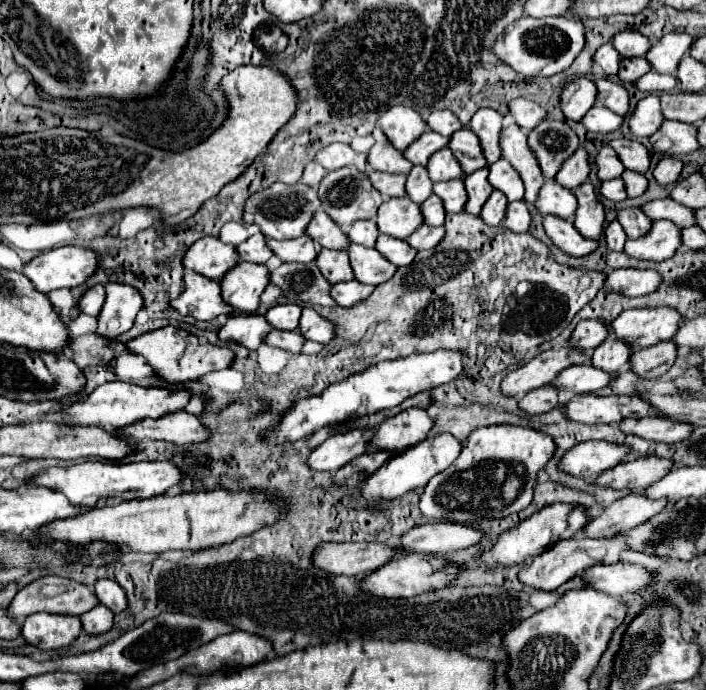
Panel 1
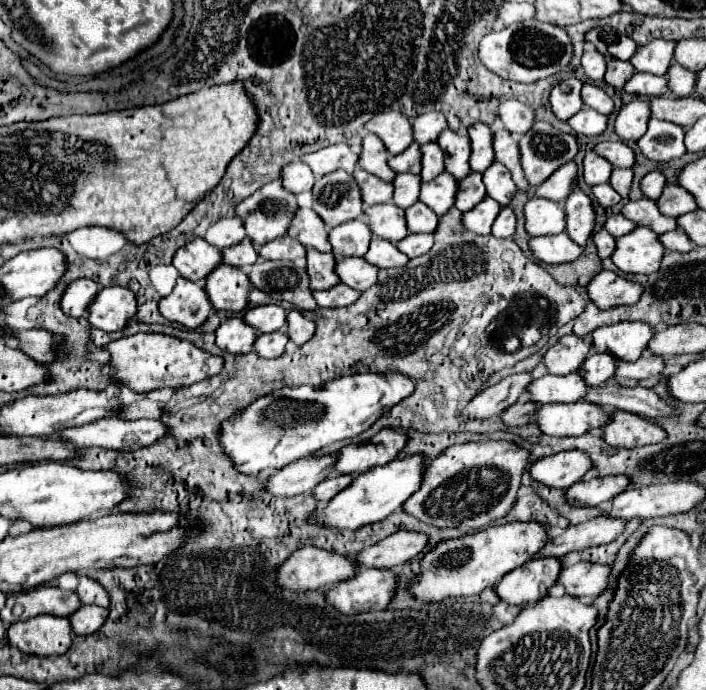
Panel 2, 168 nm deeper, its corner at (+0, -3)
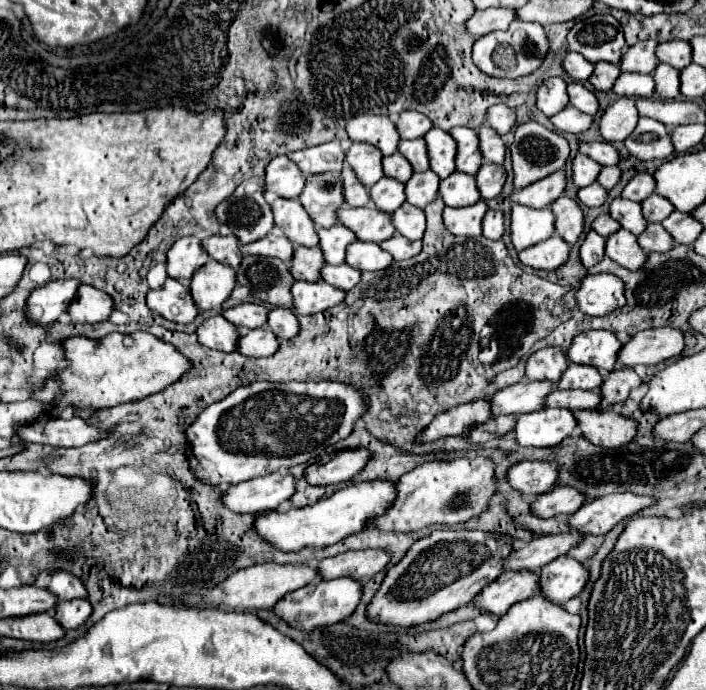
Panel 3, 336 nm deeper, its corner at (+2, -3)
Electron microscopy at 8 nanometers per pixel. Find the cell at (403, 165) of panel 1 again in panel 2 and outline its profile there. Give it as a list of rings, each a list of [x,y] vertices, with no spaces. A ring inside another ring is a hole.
[[[367,134],[363,138],[363,150],[359,154],[359,166],[365,172],[379,176],[385,182],[391,182],[395,178],[395,172],[387,166],[387,148],[373,134]]]

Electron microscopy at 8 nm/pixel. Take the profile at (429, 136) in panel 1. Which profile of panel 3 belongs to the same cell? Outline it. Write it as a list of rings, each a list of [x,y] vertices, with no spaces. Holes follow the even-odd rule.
[[[395,152],[393,156],[385,156],[383,158],[383,172],[389,178],[395,178],[399,182],[407,182],[413,176],[413,168],[411,164],[401,156],[401,152]]]

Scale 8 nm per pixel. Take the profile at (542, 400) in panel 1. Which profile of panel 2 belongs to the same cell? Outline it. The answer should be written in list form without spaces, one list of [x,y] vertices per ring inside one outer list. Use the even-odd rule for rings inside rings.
[[[515,402],[501,414],[501,422],[507,426],[525,426],[531,422],[533,414],[537,410],[537,404],[533,402]]]

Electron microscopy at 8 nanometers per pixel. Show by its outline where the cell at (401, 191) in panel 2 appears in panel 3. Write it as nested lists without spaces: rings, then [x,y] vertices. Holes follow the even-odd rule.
[[[381,178],[371,188],[371,200],[375,206],[379,206],[383,212],[395,212],[405,202],[405,184],[393,178]]]

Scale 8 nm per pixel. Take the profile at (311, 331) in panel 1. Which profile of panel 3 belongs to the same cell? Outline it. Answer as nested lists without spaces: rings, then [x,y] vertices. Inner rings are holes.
[[[273,308],[269,322],[267,322],[269,330],[275,332],[277,338],[293,338],[299,334],[299,320],[291,310],[285,308]]]

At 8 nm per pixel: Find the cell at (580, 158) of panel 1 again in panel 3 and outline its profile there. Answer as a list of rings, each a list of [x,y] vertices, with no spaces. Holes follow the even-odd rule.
[[[565,170],[553,172],[551,176],[537,180],[535,184],[523,188],[523,190],[513,190],[511,200],[515,204],[523,204],[523,206],[531,206],[531,208],[543,208],[549,206],[551,202],[555,202],[567,186],[567,178],[565,178]]]

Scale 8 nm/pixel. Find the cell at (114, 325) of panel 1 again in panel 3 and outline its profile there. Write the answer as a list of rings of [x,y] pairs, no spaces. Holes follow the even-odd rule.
[[[81,284],[75,300],[69,306],[69,316],[73,322],[83,322],[83,324],[97,324],[109,320],[111,312],[115,310],[115,302],[111,296],[99,288]]]

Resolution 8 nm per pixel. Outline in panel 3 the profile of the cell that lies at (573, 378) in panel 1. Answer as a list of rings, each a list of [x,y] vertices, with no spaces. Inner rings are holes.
[[[549,380],[519,382],[509,388],[503,388],[491,396],[493,416],[537,412],[537,410],[545,408],[545,400],[553,390],[555,390],[553,382],[549,382]]]

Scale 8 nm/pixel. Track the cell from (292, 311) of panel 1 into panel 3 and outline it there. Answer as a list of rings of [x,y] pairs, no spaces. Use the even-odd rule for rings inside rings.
[[[239,304],[235,308],[229,308],[229,310],[221,312],[221,314],[241,330],[255,330],[255,328],[263,328],[267,324],[269,306],[263,306],[263,304]]]

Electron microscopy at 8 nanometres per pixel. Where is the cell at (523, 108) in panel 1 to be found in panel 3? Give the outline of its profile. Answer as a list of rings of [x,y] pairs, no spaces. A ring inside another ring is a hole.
[[[495,104],[487,110],[487,122],[491,124],[493,130],[497,130],[501,136],[503,134],[509,134],[515,130],[515,110],[511,110],[509,106],[505,104]]]

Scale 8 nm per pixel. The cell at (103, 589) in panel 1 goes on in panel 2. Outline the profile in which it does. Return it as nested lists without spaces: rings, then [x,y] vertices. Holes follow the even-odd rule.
[[[77,576],[77,578],[79,578],[79,584],[75,588],[75,594],[79,596],[81,604],[97,604],[97,606],[109,608],[109,596],[101,588],[101,584],[97,584],[89,576]]]

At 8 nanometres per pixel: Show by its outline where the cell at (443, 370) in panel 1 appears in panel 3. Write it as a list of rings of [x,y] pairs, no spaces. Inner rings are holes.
[[[253,382],[237,388],[221,402],[207,406],[195,424],[187,428],[187,440],[191,444],[189,460],[195,474],[213,486],[221,482],[239,484],[277,470],[289,470],[291,466],[317,458],[327,446],[345,440],[353,432],[355,422],[367,412],[367,406],[365,394],[343,382]]]

